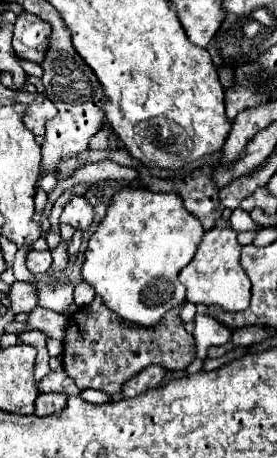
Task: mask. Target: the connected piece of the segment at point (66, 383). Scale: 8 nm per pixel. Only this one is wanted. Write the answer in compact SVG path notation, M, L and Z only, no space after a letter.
M58 368L58 370L54 370L42 378L40 392L64 392L70 396L70 394L74 394L74 382L64 372L64 368Z

